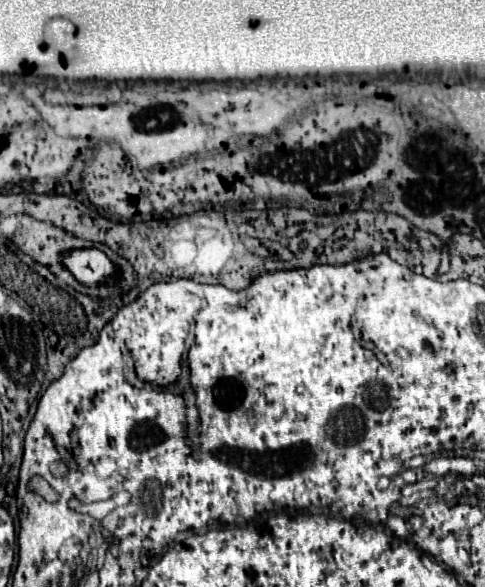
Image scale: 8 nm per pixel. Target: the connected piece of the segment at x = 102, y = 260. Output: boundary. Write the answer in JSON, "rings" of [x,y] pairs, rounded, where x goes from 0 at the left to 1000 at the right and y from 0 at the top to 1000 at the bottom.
{"rings":[[[148,426],[132,436],[132,450],[169,484],[231,484],[227,467],[235,463],[235,453],[202,426]]]}

